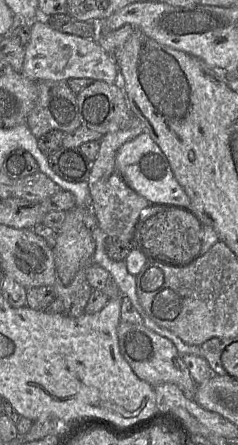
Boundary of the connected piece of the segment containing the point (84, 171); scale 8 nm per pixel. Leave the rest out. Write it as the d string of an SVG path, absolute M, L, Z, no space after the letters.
M61 147L46 156L51 169L64 180L74 183L88 180L93 162L79 148Z

